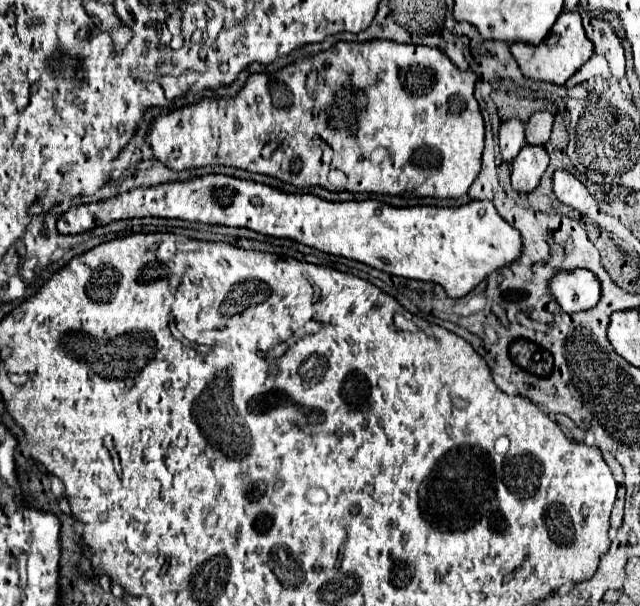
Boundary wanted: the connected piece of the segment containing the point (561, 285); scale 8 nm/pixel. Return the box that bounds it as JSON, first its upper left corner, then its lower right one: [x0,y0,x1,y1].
[550,269,600,313]

